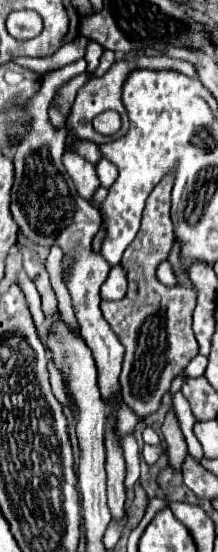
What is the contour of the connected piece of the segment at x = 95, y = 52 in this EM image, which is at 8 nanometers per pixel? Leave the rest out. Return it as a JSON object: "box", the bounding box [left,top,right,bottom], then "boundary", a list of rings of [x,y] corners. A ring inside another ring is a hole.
{"box":[84,40,104,73],"boundary":[[[89,40],[86,54],[84,56],[87,62],[86,72],[93,73],[99,65],[99,60],[103,54],[104,48],[95,41]]]}

